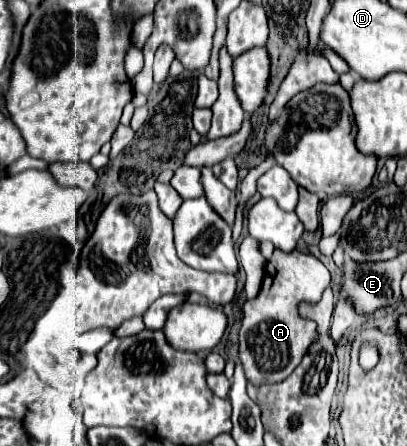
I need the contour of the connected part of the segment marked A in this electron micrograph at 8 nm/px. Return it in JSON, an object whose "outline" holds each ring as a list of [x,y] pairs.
{"outline":[[[281,250],[273,252],[273,256],[269,258],[269,262],[265,266],[265,278],[263,278],[261,292],[257,294],[257,298],[245,302],[243,328],[239,334],[239,356],[241,356],[247,380],[251,380],[257,386],[283,382],[299,366],[303,354],[307,352],[307,348],[311,344],[315,344],[315,338],[319,338],[319,336],[315,330],[315,322],[299,316],[297,304],[299,302],[317,302],[327,286],[329,286],[329,270],[315,256],[301,254],[299,250],[295,250],[291,254],[285,254]]]}

